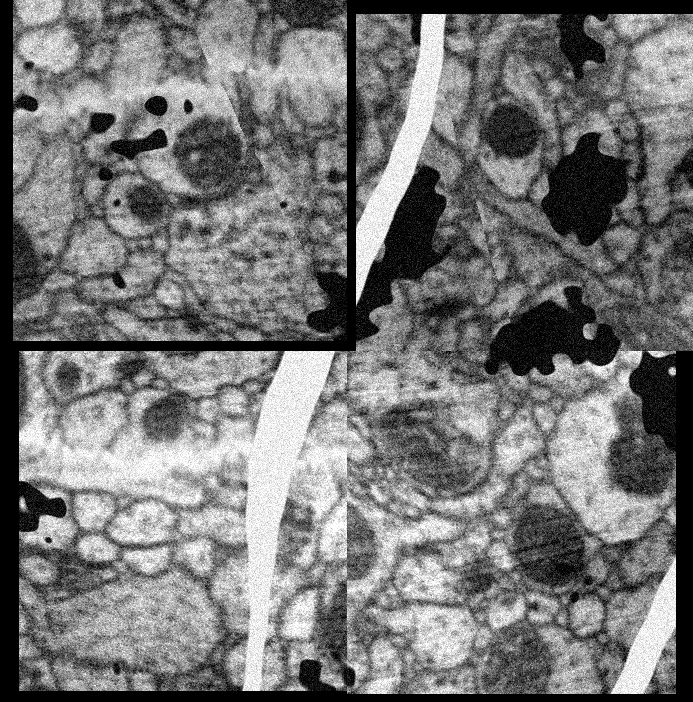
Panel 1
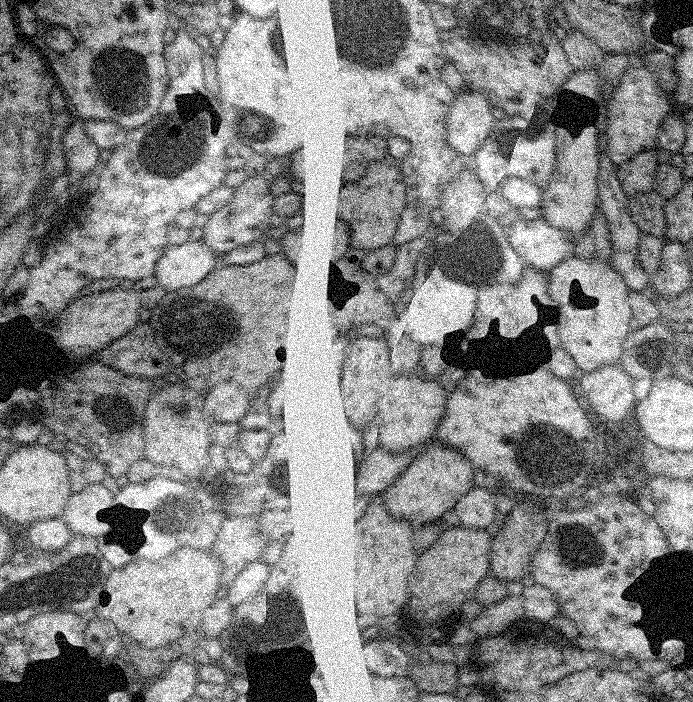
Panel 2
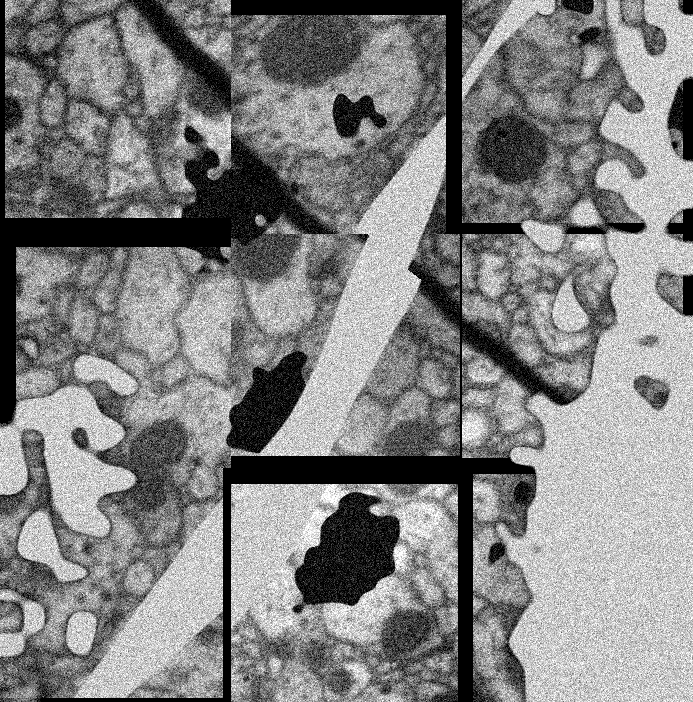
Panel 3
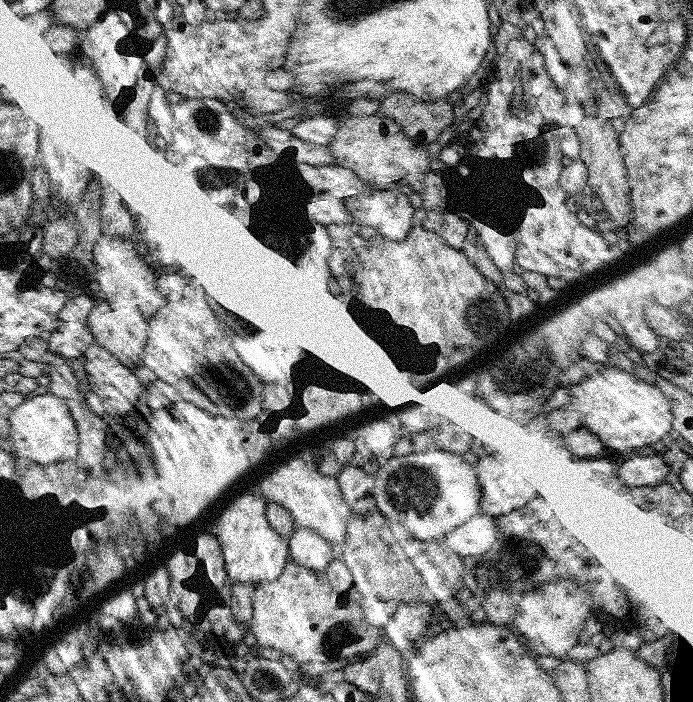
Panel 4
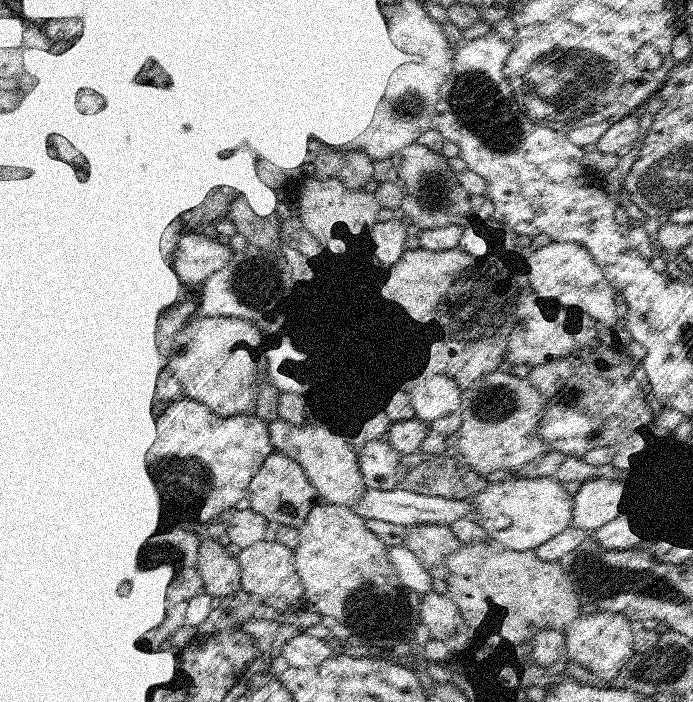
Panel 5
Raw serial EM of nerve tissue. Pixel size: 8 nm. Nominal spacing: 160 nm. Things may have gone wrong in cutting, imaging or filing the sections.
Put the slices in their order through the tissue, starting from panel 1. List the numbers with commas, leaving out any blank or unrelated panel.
1, 5, 2, 3, 4

